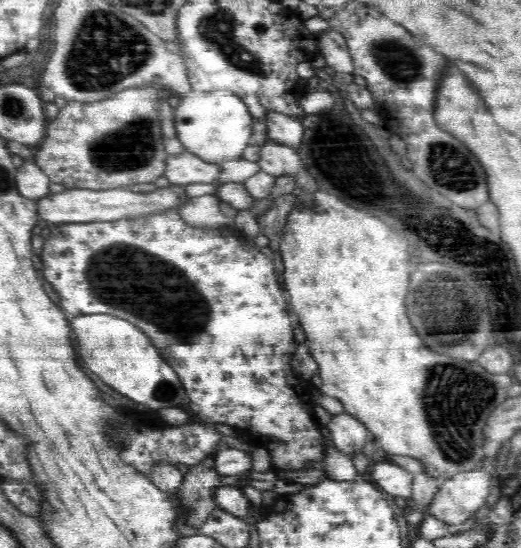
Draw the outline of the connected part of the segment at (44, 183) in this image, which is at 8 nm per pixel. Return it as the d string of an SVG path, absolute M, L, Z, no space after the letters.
M24 161L16 170L16 186L20 194L32 200L51 194L48 175L33 161Z

